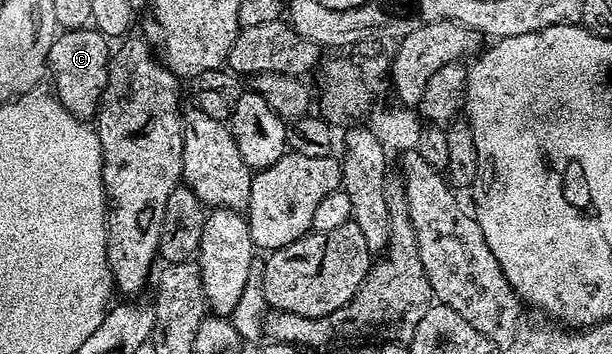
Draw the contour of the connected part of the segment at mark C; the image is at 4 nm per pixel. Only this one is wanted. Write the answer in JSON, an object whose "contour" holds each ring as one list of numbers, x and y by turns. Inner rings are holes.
{"contour":[[86,27,64,30,50,45,47,69,50,76,55,75,53,94,65,110,84,121,98,112,99,98,108,83,111,47,107,43,106,36,93,27]]}

